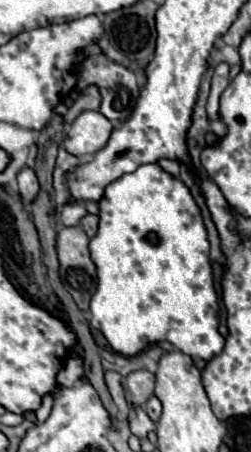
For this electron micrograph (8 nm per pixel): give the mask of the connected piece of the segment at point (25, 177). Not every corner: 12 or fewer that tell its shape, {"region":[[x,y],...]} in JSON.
{"region":[[25,167],[17,175],[19,195],[25,207],[39,193],[35,173]]}

